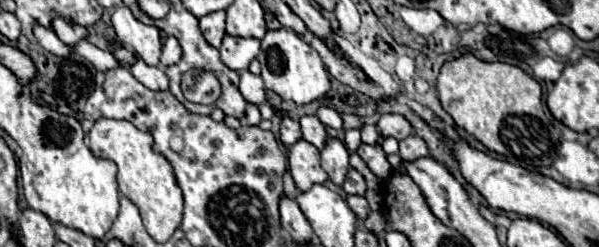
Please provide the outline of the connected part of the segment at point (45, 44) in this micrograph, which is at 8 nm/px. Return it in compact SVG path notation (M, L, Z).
M34 24L34 36L36 36L36 40L38 40L38 44L40 44L42 48L46 48L48 52L52 52L52 54L56 54L56 56L68 56L68 54L72 52L66 44L62 44L62 42L52 34L52 30L48 30L48 28L40 26L40 24Z

